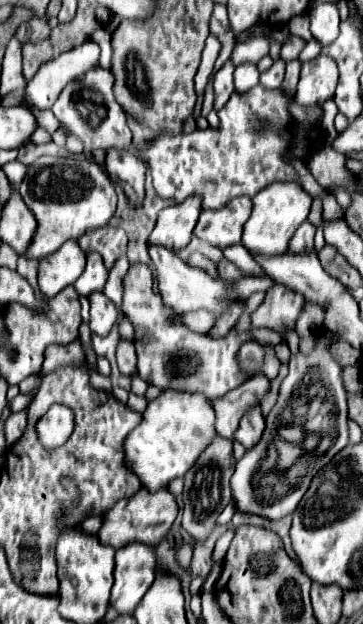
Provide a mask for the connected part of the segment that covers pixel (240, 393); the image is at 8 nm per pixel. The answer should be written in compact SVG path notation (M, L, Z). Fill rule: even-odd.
M254 376L242 386L238 386L236 390L224 394L222 398L210 400L214 414L216 414L216 422L214 422L216 434L232 440L242 414L250 406L256 406L262 400L262 396L268 392L268 386L270 384L264 376Z

